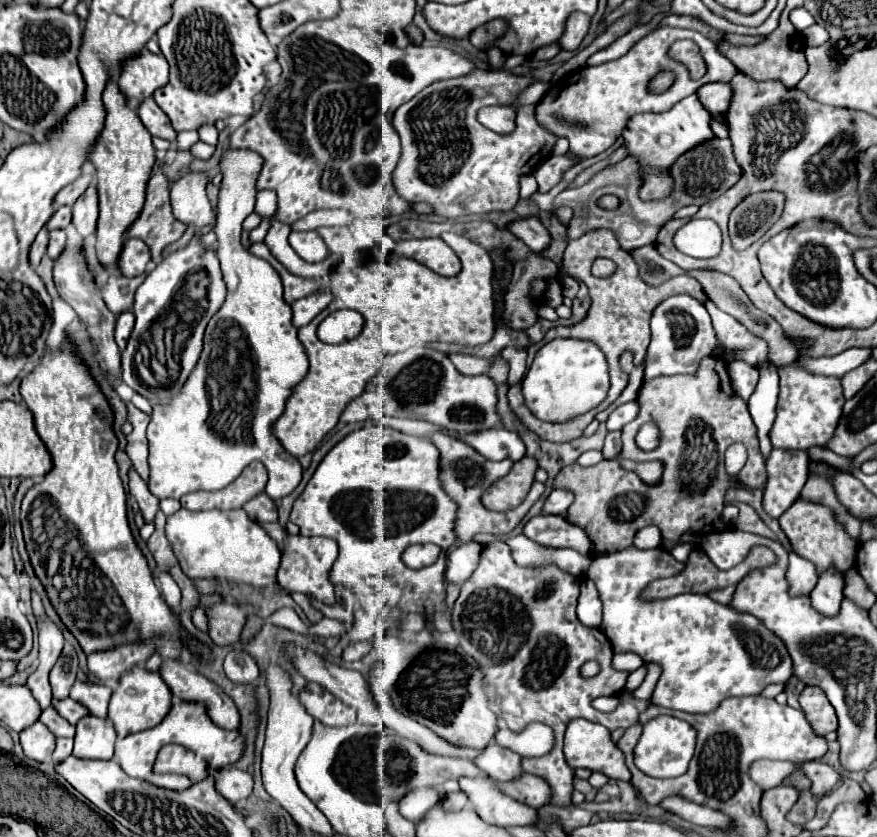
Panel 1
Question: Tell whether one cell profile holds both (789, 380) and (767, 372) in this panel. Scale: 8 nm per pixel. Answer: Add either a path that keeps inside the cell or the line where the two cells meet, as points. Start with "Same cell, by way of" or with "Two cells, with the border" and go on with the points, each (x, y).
Two cells, with the border (773, 447), (769, 437), (769, 433), (772, 429), (772, 426), (774, 425), (777, 416), (776, 408), (777, 399), (779, 396), (779, 376), (777, 368)

